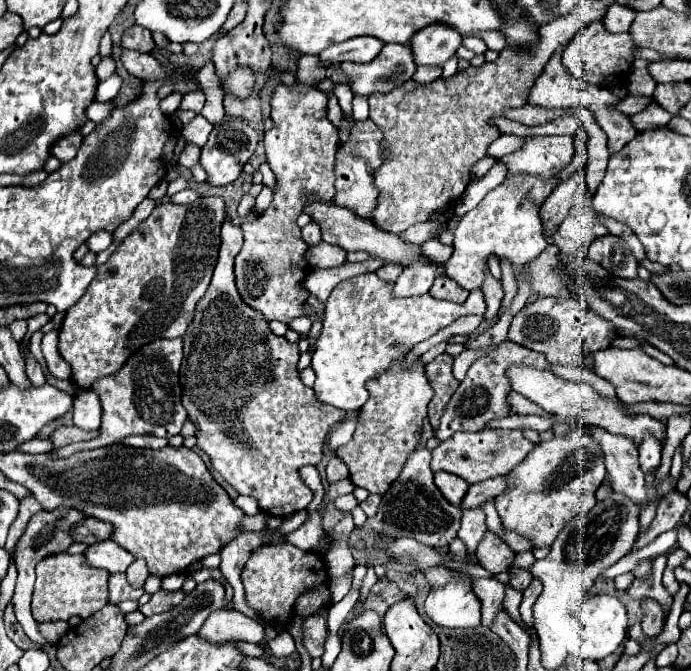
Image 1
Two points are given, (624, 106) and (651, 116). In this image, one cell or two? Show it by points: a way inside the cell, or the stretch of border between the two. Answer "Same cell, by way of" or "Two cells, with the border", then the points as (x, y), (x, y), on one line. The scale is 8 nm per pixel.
Two cells, with the border (631, 116), (636, 115), (636, 113), (641, 113), (644, 109), (646, 109), (646, 107), (649, 107), (653, 102), (655, 102)

